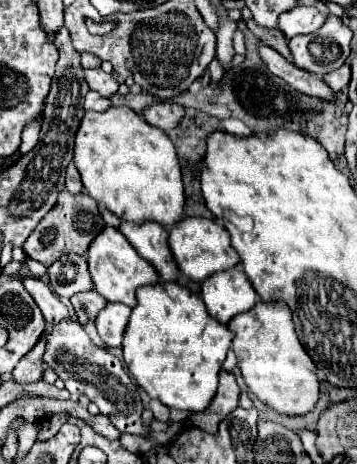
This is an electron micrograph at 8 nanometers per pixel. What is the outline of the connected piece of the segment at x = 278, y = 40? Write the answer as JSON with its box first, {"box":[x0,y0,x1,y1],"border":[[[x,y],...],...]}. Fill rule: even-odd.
{"box":[247,20,291,60],"border":[[[247,20],[247,28],[249,28],[261,42],[265,42],[265,44],[271,46],[273,50],[281,52],[287,60],[291,60],[291,52],[289,52],[289,46],[287,46],[287,38],[285,38],[285,34],[281,34],[281,30],[265,30],[265,28],[257,26],[253,20]]]}

